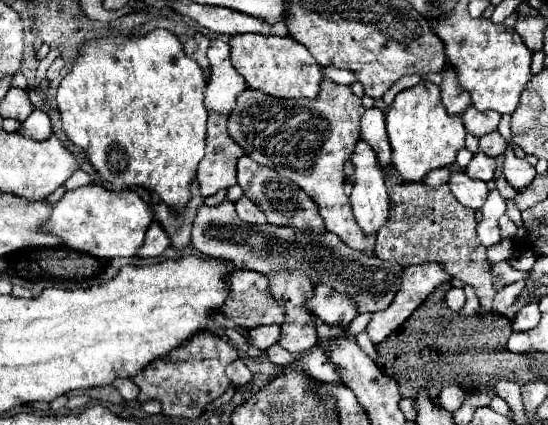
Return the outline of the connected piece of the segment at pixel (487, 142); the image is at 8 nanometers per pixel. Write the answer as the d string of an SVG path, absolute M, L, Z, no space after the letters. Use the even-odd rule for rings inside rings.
M494 130L494 132L484 134L484 136L480 138L480 150L482 150L484 154L496 158L496 156L504 154L504 150L506 150L506 140L502 138L502 134L500 134L498 130Z

